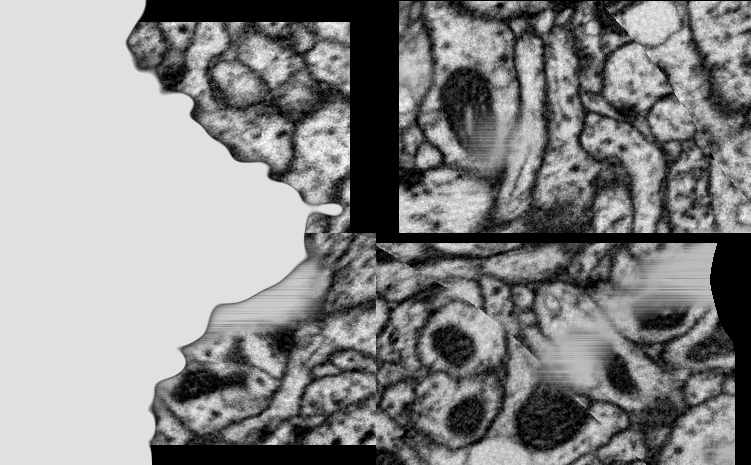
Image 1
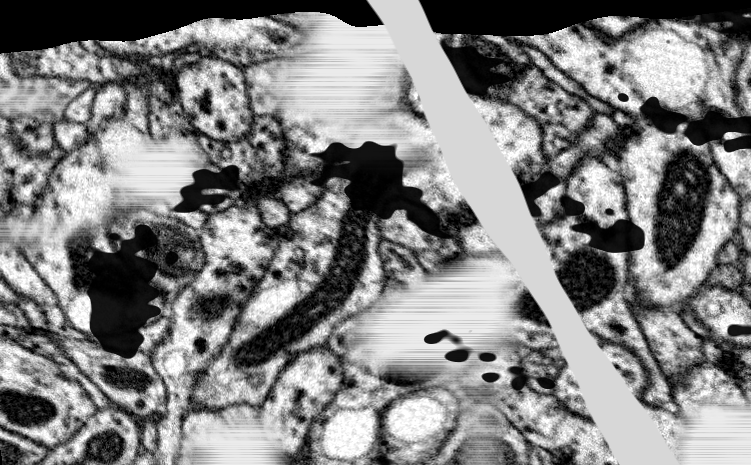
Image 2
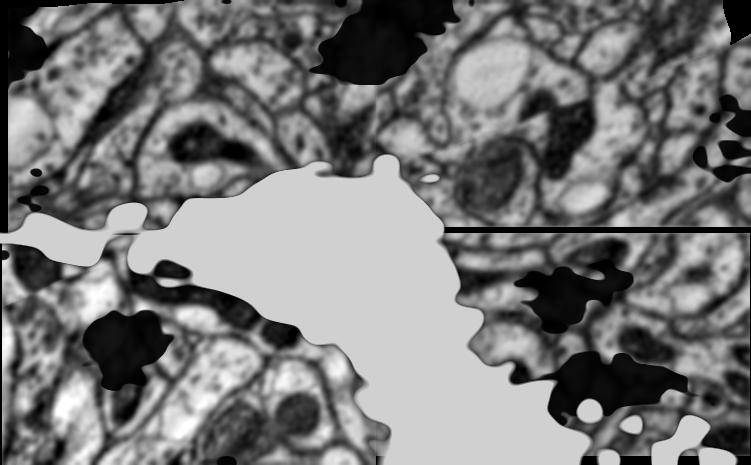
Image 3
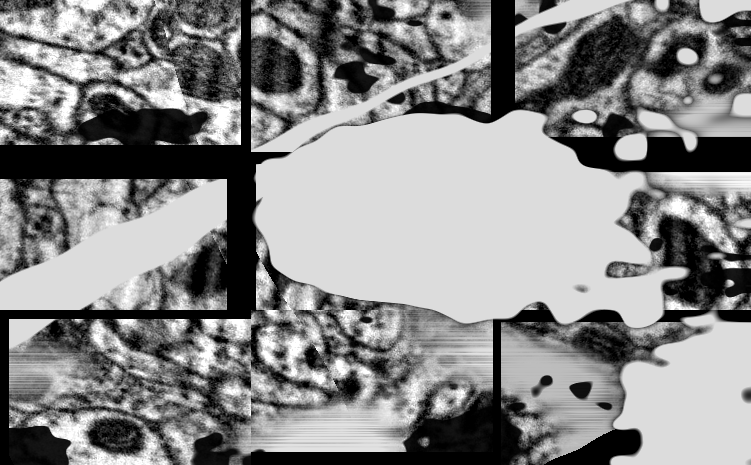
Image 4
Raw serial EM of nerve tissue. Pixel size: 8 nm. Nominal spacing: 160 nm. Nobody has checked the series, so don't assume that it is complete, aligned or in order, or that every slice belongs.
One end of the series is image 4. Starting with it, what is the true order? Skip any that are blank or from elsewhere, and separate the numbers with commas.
4, 3, 2, 1

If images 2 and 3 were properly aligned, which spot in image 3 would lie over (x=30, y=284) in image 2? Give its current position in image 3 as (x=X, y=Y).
(x=651, y=153)

